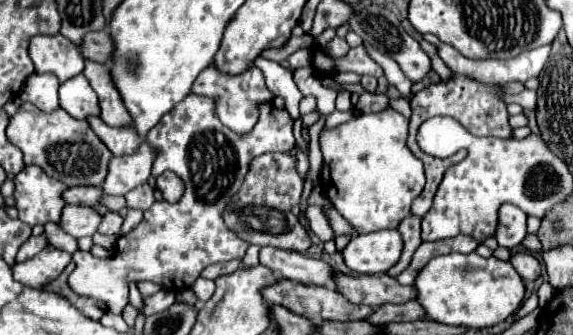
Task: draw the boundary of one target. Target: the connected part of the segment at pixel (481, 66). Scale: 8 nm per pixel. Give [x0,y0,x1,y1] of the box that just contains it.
[426,35,550,85]

